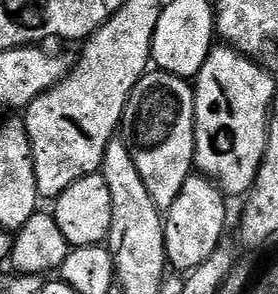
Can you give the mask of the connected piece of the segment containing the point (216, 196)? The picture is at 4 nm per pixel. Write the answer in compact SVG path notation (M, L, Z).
M199 173L189 175L186 185L182 185L182 193L166 209L164 220L164 244L168 254L168 263L176 271L190 273L198 269L220 246L224 235L224 222L228 219L228 211L224 208L225 196L214 186L211 179Z

